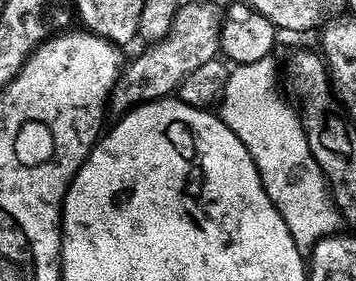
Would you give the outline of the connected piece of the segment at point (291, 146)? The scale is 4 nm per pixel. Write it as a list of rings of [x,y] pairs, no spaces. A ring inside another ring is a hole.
[[[267,58],[230,68],[220,115],[228,130],[232,130],[236,138],[244,142],[248,154],[252,154],[260,182],[276,210],[280,210],[280,218],[284,218],[296,246],[309,250],[325,236],[333,236],[339,231],[340,213],[334,205],[325,174],[316,158],[312,158],[301,115],[280,91],[280,76],[272,60]]]

